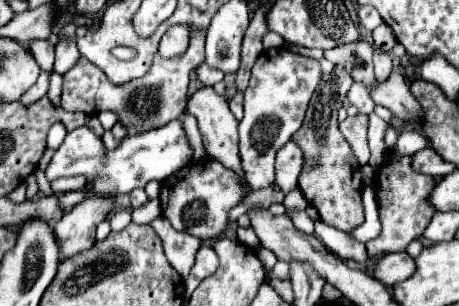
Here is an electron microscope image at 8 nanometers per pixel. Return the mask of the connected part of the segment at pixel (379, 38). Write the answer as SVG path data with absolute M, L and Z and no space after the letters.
M381 24L379 28L373 30L373 44L381 52L389 52L397 44L397 40L395 40L395 36L387 24Z

